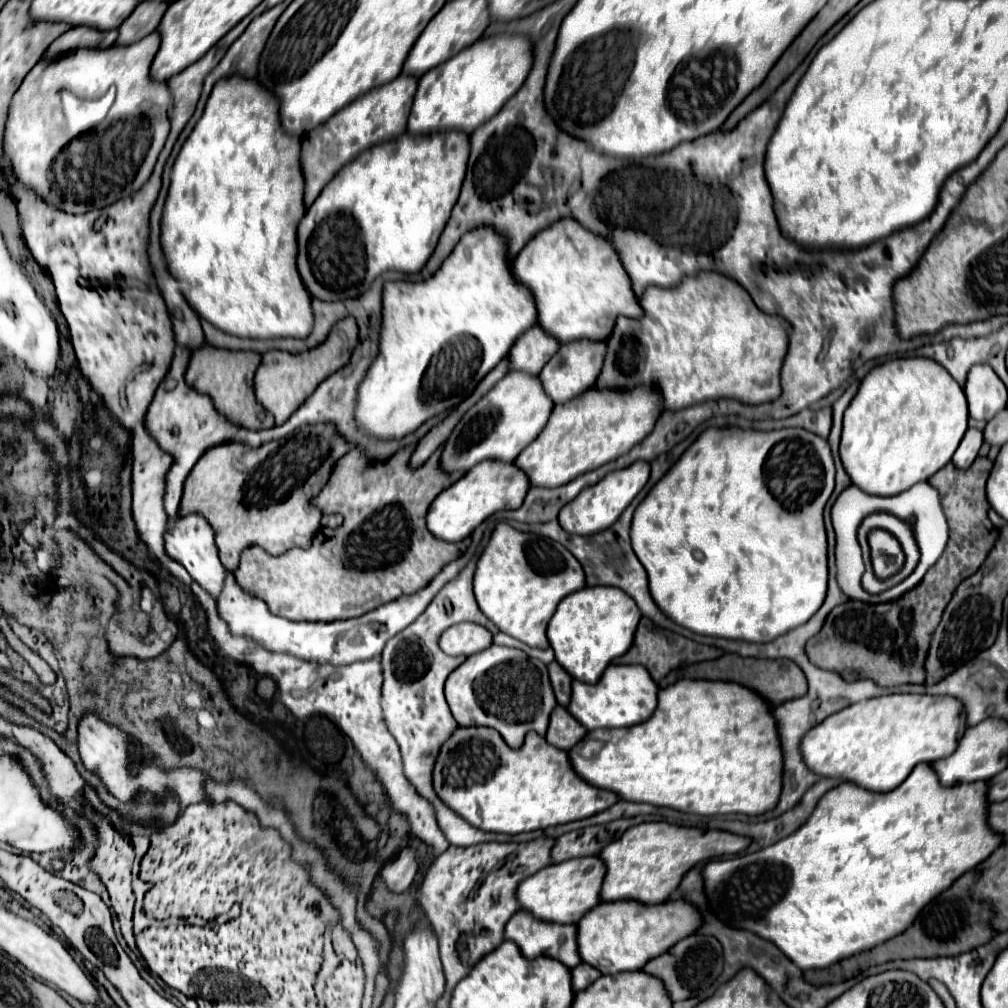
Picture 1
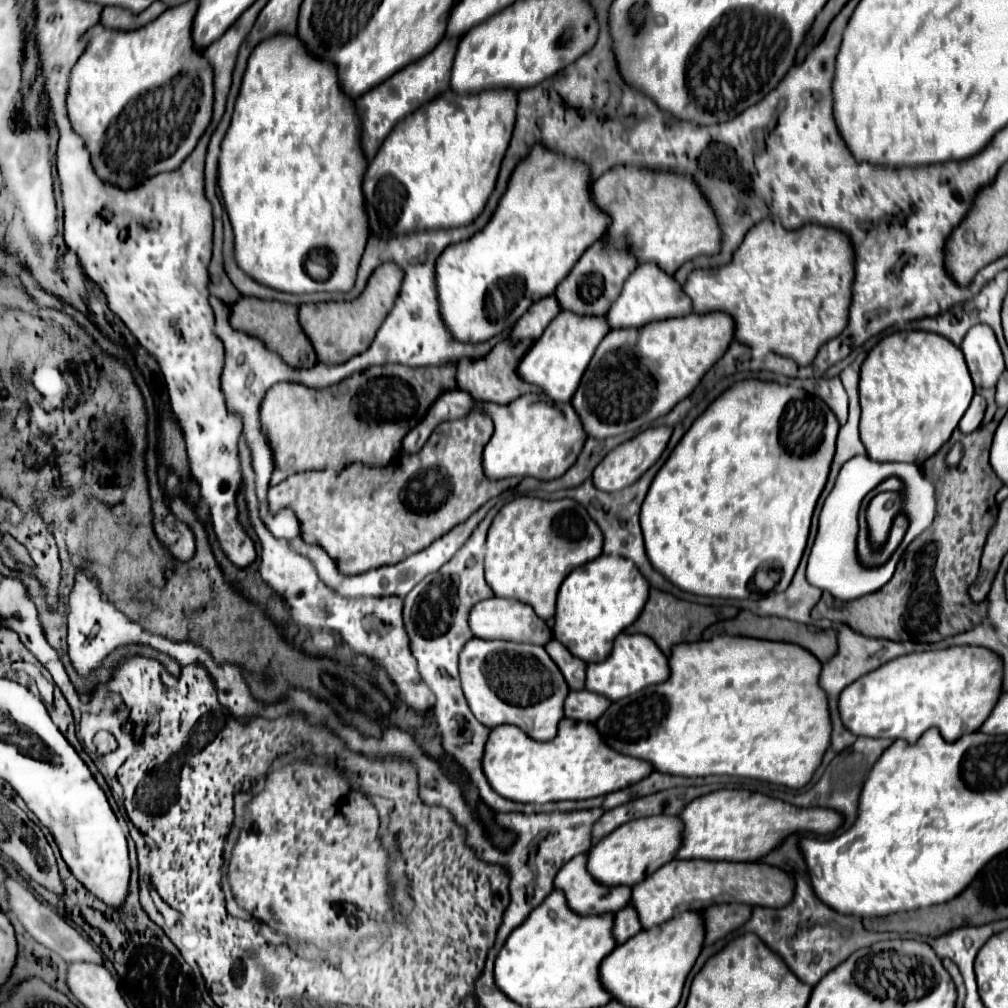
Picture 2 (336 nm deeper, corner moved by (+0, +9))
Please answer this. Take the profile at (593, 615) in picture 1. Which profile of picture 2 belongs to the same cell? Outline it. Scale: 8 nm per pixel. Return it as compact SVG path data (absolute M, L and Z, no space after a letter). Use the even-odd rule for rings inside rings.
M600 554L596 560L574 568L562 582L554 616L554 638L584 662L606 660L614 638L640 616L648 600L648 590L648 580L634 562L622 556Z

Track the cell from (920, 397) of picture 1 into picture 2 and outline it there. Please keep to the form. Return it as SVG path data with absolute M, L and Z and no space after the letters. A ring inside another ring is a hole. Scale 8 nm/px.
M900 330L882 338L860 372L860 440L876 462L920 464L948 442L974 396L974 384L958 346L940 334Z

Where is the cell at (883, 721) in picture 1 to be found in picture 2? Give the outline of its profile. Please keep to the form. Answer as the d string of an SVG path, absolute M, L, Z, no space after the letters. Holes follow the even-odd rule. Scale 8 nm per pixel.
M952 646L946 650L912 652L906 656L898 656L892 662L886 662L884 666L864 674L860 680L844 688L838 702L840 716L844 726L850 728L856 736L892 740L904 738L906 742L916 742L922 736L922 732L926 732L930 726L936 726L942 738L954 742L962 734L978 730L986 722L1002 694L1002 678L1002 658L996 652L986 650L982 646Z

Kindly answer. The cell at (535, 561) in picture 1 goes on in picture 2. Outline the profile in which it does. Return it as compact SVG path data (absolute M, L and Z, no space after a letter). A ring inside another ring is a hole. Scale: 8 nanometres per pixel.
M522 496L500 508L486 540L486 582L500 598L516 598L530 604L536 614L544 620L554 616L556 594L562 580L576 568L594 560L602 554L602 532L598 524L588 516L586 508L576 500L540 500L532 496Z

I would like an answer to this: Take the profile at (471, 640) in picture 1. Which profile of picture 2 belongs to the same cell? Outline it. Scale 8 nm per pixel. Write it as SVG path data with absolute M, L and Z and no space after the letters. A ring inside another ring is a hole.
M492 596L488 600L478 602L470 610L470 628L474 636L484 640L510 640L510 642L526 642L526 644L540 644L540 646L546 646L552 640L552 630L542 618L538 618L532 606L518 602L514 598Z

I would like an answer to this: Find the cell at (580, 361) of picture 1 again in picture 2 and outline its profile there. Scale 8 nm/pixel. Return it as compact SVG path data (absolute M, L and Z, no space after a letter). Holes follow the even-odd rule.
M646 262L638 266L630 274L630 278L624 282L622 294L612 304L610 312L606 314L610 328L628 328L628 326L644 326L652 320L664 320L664 318L678 318L692 312L692 300L686 296L682 286L676 282L674 276L666 274L656 262Z

